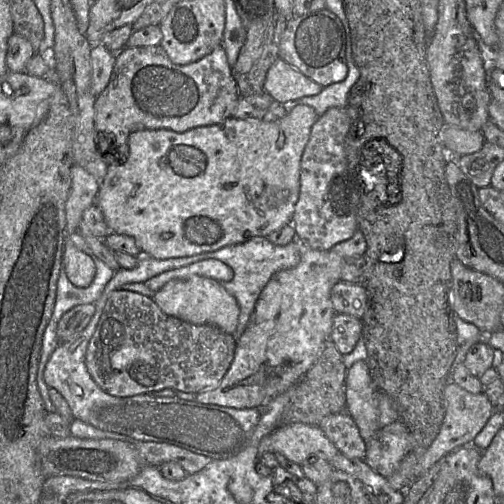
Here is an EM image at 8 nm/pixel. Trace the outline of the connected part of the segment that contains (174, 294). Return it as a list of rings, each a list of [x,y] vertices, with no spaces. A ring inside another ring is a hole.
[[[190,275],[173,279],[152,297],[163,313],[195,325],[213,325],[234,334],[238,324],[239,305],[236,299],[215,279]]]

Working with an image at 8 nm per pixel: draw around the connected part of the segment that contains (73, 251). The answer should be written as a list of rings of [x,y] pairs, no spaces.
[[[65,237],[63,247],[63,268],[69,281],[76,287],[88,287],[95,277],[96,267],[90,256],[75,247]]]

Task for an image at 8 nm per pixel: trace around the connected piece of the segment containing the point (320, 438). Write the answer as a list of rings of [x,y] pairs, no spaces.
[[[304,423],[281,425],[264,436],[259,444],[259,455],[267,451],[281,453],[300,465],[310,456],[331,462],[340,453],[318,425]]]

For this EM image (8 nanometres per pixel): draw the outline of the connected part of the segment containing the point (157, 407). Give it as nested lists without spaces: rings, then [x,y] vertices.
[[[205,253],[168,259],[157,259],[148,255],[137,257],[139,257],[139,261],[135,268],[120,268],[115,271],[100,298],[94,303],[95,313],[85,329],[70,340],[58,344],[45,366],[45,383],[64,397],[74,419],[81,420],[100,430],[121,434],[136,441],[169,443],[213,460],[235,457],[250,442],[253,430],[260,418],[257,408],[237,409],[204,404],[195,399],[156,397],[149,393],[117,397],[101,389],[88,372],[85,363],[86,350],[109,295],[113,291],[121,289],[124,284],[144,283],[162,272],[205,260]]]

